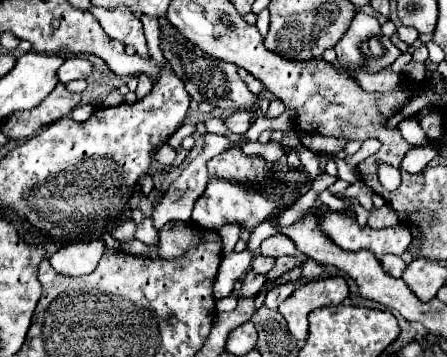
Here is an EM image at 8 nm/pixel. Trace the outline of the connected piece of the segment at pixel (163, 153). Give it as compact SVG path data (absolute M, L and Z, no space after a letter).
M161 144L161 146L157 148L157 152L155 152L157 162L161 162L161 164L165 164L165 166L173 164L175 156L177 156L177 152L175 152L175 150L173 150L169 144Z

